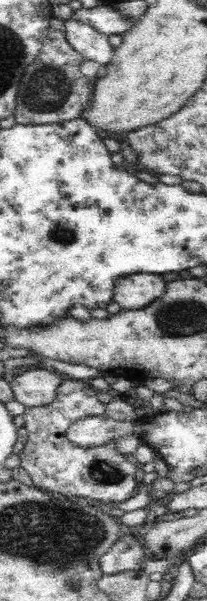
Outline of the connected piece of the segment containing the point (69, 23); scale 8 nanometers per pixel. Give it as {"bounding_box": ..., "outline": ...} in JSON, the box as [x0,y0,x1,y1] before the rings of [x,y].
{"bounding_box":[64,17,114,64],"outline":[[[69,17],[64,20],[65,34],[69,44],[86,60],[99,64],[109,64],[114,48],[108,36],[97,32],[93,27]]]}

